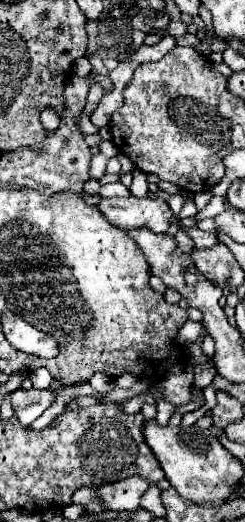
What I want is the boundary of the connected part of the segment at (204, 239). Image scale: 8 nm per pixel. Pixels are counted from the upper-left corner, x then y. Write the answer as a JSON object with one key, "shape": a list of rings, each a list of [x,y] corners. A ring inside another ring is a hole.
{"shape":[[[178,218],[171,219],[171,225],[175,225],[183,231],[189,233],[189,237],[195,241],[195,249],[201,249],[201,247],[213,247],[217,243],[217,233],[209,233],[209,231],[201,231],[197,227],[187,228],[180,225],[180,220]]]}

